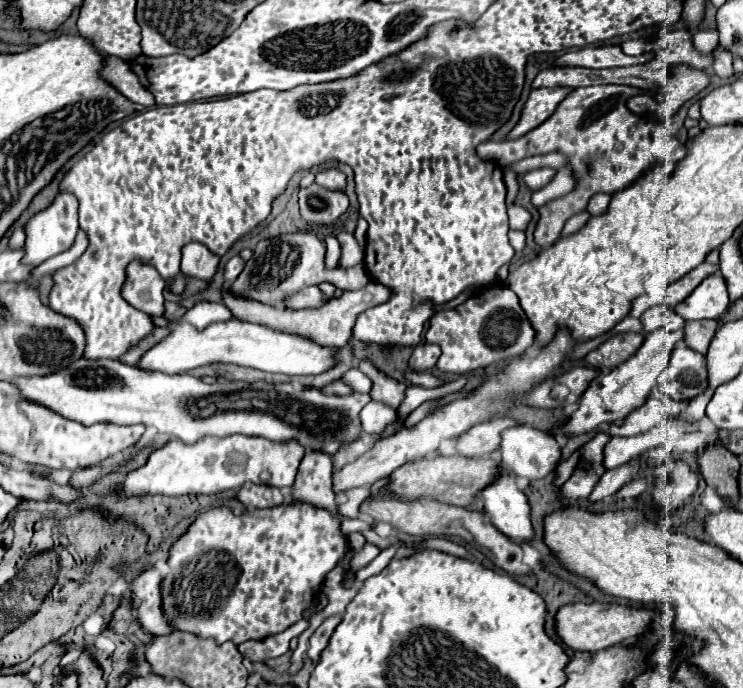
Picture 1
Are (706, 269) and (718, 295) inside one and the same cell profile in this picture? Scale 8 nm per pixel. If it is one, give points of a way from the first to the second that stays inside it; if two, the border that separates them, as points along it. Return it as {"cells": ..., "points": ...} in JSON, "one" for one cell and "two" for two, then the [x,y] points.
{"cells":"two","points":[[673,308],[676,304],[690,296],[708,276],[719,273]]}

